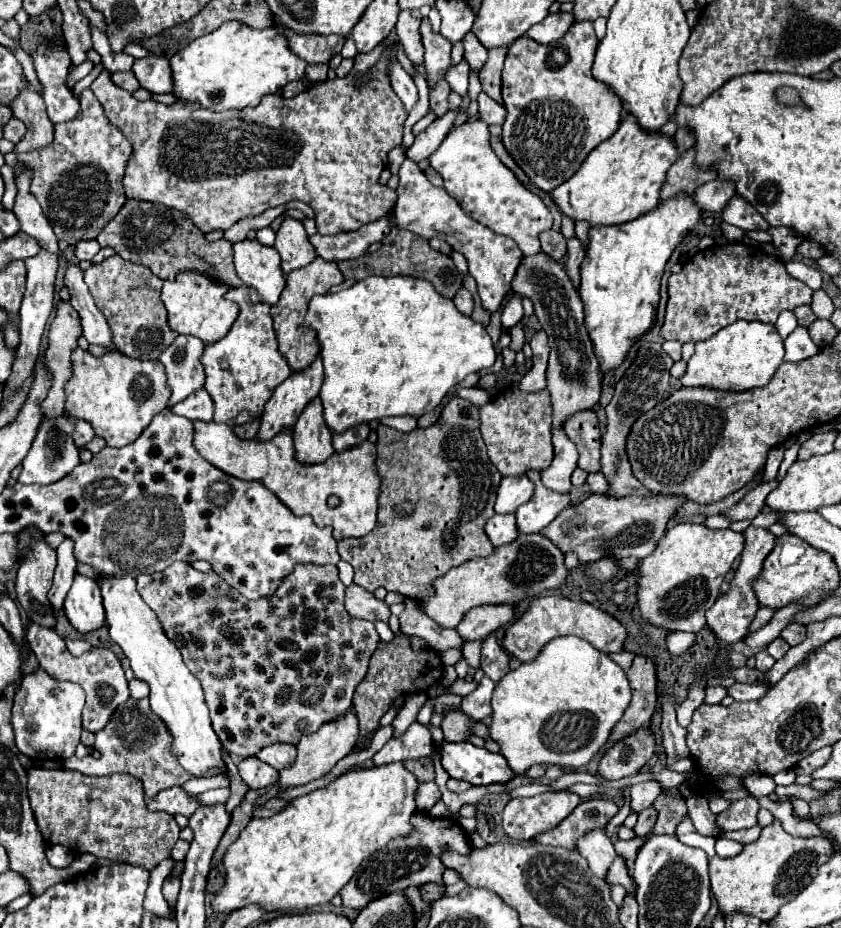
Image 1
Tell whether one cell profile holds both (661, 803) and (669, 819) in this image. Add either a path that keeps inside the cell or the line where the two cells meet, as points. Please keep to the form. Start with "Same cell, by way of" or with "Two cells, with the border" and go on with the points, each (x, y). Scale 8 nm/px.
Same cell, by way of (665, 811)

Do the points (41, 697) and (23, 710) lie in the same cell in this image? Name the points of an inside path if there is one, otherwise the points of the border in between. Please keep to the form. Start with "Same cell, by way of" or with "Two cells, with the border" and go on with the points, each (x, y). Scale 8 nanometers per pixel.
Same cell, by way of (34, 702)

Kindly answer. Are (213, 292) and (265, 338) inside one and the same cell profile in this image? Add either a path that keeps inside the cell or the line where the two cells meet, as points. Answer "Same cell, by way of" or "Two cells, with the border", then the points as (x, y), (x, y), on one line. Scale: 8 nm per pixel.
Two cells, with the border (228, 332), (239, 314), (239, 306), (235, 302), (224, 298), (226, 292), (229, 292), (231, 288)

